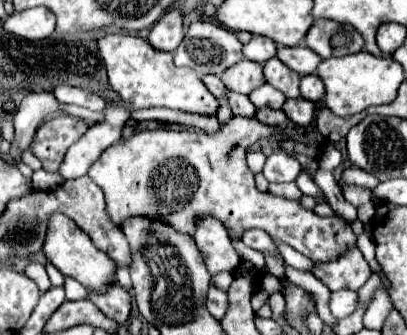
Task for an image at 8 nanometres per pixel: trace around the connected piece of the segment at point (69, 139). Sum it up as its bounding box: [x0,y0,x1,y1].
[31,115,87,171]

